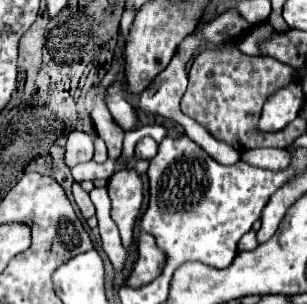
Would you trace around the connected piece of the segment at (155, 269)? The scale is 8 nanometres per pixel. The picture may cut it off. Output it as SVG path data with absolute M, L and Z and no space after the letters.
M142 234L138 240L138 260L126 286L140 288L140 286L150 284L162 272L164 262L166 262L166 254L158 250L154 238L150 234Z

